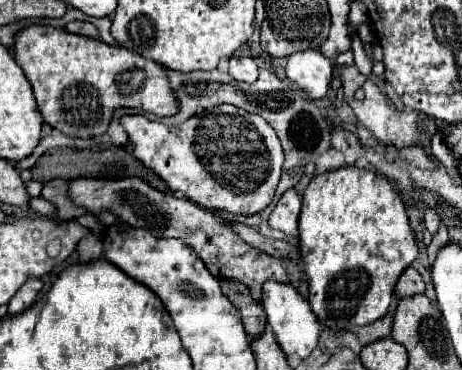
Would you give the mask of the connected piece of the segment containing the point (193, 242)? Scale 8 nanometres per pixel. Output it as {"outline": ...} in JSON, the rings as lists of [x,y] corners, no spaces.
{"outline":[[[77,178],[71,182],[71,198],[87,208],[91,214],[105,212],[109,208],[111,214],[121,218],[123,222],[143,228],[151,232],[157,238],[179,238],[187,246],[195,250],[195,254],[203,260],[205,268],[219,280],[237,280],[243,282],[249,290],[255,302],[261,302],[263,296],[263,284],[267,280],[289,284],[287,270],[281,260],[259,252],[257,248],[245,244],[233,230],[227,220],[223,220],[217,212],[201,208],[199,204],[193,204],[187,198],[177,198],[175,194],[163,194],[157,188],[149,186],[141,178],[119,178],[119,180],[107,180],[107,178]]]}

